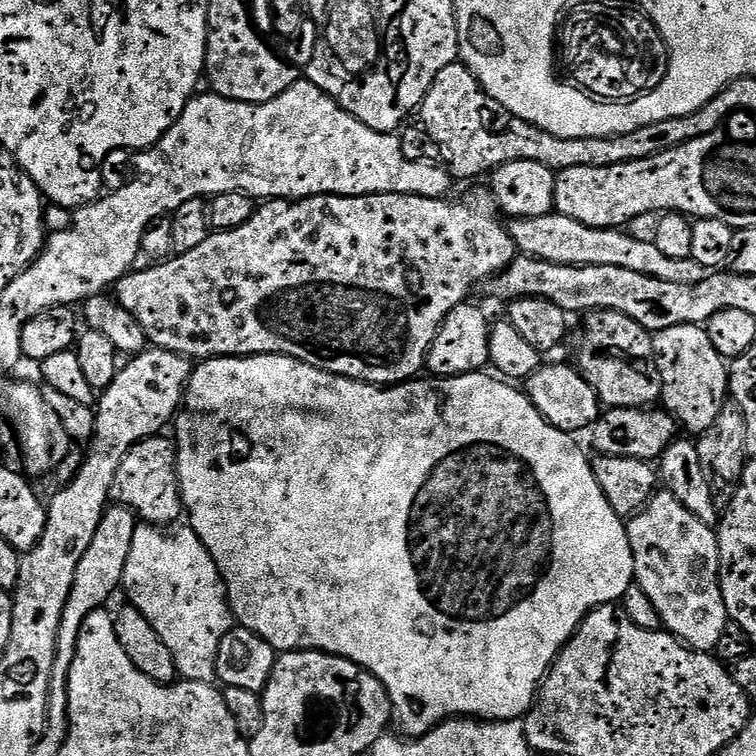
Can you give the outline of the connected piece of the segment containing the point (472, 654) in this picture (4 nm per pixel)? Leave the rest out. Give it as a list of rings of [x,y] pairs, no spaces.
[[[217,356],[217,357],[215,357],[215,358],[213,358],[213,359],[211,359],[211,360],[205,360],[205,361],[203,361],[203,362],[200,362],[200,363],[197,363],[197,364],[196,364],[196,365],[195,365],[195,367],[193,367],[193,370],[192,370],[192,376],[191,376],[191,377],[190,377],[190,378],[189,378],[189,380],[188,380],[188,386],[187,386],[187,389],[186,389],[186,408],[189,408],[189,410],[190,410],[190,411],[192,411],[192,412],[193,412],[193,414],[194,414],[194,415],[196,415],[196,417],[194,417],[194,418],[193,418],[193,420],[192,420],[192,421],[190,421],[190,422],[189,422],[189,424],[188,424],[188,425],[186,425],[186,426],[185,426],[185,428],[184,428],[184,429],[182,429],[182,430],[181,430],[181,432],[180,432],[180,440],[179,440],[179,439],[178,439],[178,443],[177,443],[177,444],[176,444],[176,463],[175,463],[175,466],[176,466],[176,479],[177,479],[177,480],[179,480],[179,482],[180,482],[180,499],[181,499],[181,501],[182,501],[182,504],[183,504],[183,507],[184,507],[184,508],[185,508],[185,509],[186,509],[186,520],[187,520],[187,516],[188,516],[188,520],[187,520],[187,523],[188,523],[188,524],[189,524],[189,525],[190,525],[190,527],[191,527],[191,528],[193,528],[193,530],[195,530],[195,532],[196,532],[196,533],[197,533],[197,534],[198,534],[198,538],[199,538],[199,539],[200,539],[200,540],[201,540],[201,541],[202,541],[202,542],[203,542],[203,544],[204,544],[204,545],[205,545],[205,546],[206,546],[206,550],[210,550],[210,554],[211,554],[211,555],[212,555],[212,557],[213,557],[213,558],[214,558],[214,562],[215,562],[215,563],[216,563],[216,565],[217,565],[217,566],[218,566],[218,570],[219,570],[219,571],[220,571],[220,573],[221,573],[221,574],[222,574],[222,578],[223,578],[223,579],[224,579],[224,585],[225,585],[225,586],[226,586],[226,587],[227,587],[227,588],[228,588],[228,605],[230,605],[230,607],[232,607],[232,614],[233,614],[233,617],[234,617],[234,620],[235,620],[235,623],[236,623],[236,624],[237,624],[237,625],[239,625],[239,627],[242,627],[242,628],[248,628],[248,629],[249,629],[249,630],[250,630],[250,631],[252,631],[252,632],[253,632],[253,633],[254,633],[254,634],[258,634],[258,635],[259,635],[259,636],[261,636],[261,638],[262,638],[262,639],[263,639],[263,640],[265,640],[265,641],[266,641],[266,642],[270,642],[270,646],[271,646],[271,647],[272,647],[272,648],[274,648],[274,649],[276,649],[276,651],[277,651],[277,653],[282,653],[282,652],[299,652],[299,651],[301,651],[301,650],[311,650],[311,651],[313,651],[313,652],[328,652],[328,653],[330,653],[330,654],[331,654],[331,655],[332,655],[332,656],[344,656],[344,657],[346,657],[346,658],[347,658],[347,659],[348,659],[348,660],[353,660],[353,661],[354,661],[354,663],[355,663],[355,664],[361,664],[361,666],[362,666],[362,667],[364,667],[364,668],[365,668],[365,670],[367,670],[367,672],[369,672],[369,673],[370,673],[370,674],[374,674],[374,675],[375,675],[375,676],[376,676],[376,677],[377,677],[377,678],[379,678],[379,679],[380,679],[380,681],[381,681],[381,682],[382,682],[382,686],[383,686],[383,687],[384,687],[384,689],[385,689],[385,690],[387,690],[387,691],[388,691],[388,696],[389,696],[389,697],[390,697],[390,698],[391,698],[391,700],[392,700],[392,706],[393,706],[393,709],[394,709],[394,724],[395,724],[395,727],[396,727],[396,724],[397,724],[397,726],[398,726],[398,727],[400,727],[400,728],[401,728],[401,730],[400,730],[400,729],[399,729],[399,731],[400,731],[400,732],[401,732],[401,733],[403,733],[403,735],[404,735],[404,736],[405,736],[405,737],[408,737],[408,738],[415,738],[415,737],[417,737],[417,736],[424,736],[424,735],[426,735],[426,734],[427,734],[427,732],[428,732],[428,731],[429,731],[429,730],[430,730],[430,729],[431,729],[431,728],[436,728],[436,727],[437,727],[437,726],[439,726],[439,724],[443,724],[443,723],[444,723],[444,721],[445,721],[445,720],[447,720],[447,719],[449,719],[449,718],[471,718],[471,719],[474,719],[474,720],[519,720],[519,719],[521,719],[521,718],[523,718],[523,717],[525,717],[525,716],[527,716],[527,714],[528,714],[528,712],[529,712],[529,711],[530,711],[530,709],[532,709],[532,706],[533,706],[533,704],[535,704],[535,702],[536,702],[536,698],[537,698],[537,695],[538,695],[538,693],[539,693],[539,690],[540,690],[540,685],[541,685],[541,684],[543,684],[543,682],[544,682],[544,677],[545,677],[545,676],[547,676],[547,674],[548,674],[548,669],[549,669],[549,668],[551,668],[551,666],[552,666],[552,663],[553,663],[553,662],[555,662],[555,660],[556,660],[556,655],[558,655],[558,654],[559,654],[559,652],[561,652],[561,650],[562,650],[562,649],[563,649],[563,648],[564,648],[564,645],[565,645],[565,644],[567,644],[567,642],[568,642],[568,640],[569,640],[569,639],[570,639],[570,637],[572,637],[572,636],[573,636],[573,634],[574,634],[574,633],[575,633],[575,632],[576,632],[576,631],[577,631],[577,630],[578,630],[578,626],[579,626],[579,625],[580,625],[580,623],[582,623],[582,621],[584,621],[584,619],[586,619],[586,618],[587,618],[587,616],[588,616],[588,614],[589,614],[589,612],[591,612],[591,611],[592,611],[592,609],[593,609],[593,608],[601,608],[601,607],[602,607],[602,605],[603,605],[603,604],[616,604],[616,603],[617,603],[617,602],[620,602],[620,601],[623,601],[623,598],[624,598],[624,595],[625,595],[625,594],[626,594],[626,590],[627,590],[627,589],[628,589],[628,588],[631,588],[631,587],[633,587],[633,584],[634,584],[634,581],[635,581],[635,579],[636,579],[636,571],[635,571],[635,570],[634,570],[634,554],[633,554],[633,553],[632,553],[632,551],[631,551],[631,550],[630,550],[630,538],[629,538],[629,537],[628,537],[628,529],[627,529],[627,527],[626,527],[626,524],[625,524],[625,521],[624,521],[624,520],[623,520],[623,519],[622,519],[622,517],[621,517],[621,516],[620,516],[620,515],[618,515],[618,513],[617,513],[617,512],[616,512],[616,511],[615,511],[615,510],[613,510],[613,509],[612,509],[612,507],[611,507],[611,506],[610,506],[610,502],[606,502],[606,494],[602,494],[602,486],[598,486],[598,482],[597,482],[597,481],[596,481],[596,476],[595,476],[595,474],[593,474],[593,473],[592,473],[592,466],[591,466],[591,463],[590,463],[590,456],[587,456],[587,454],[586,454],[586,453],[584,453],[584,452],[583,452],[583,450],[582,450],[582,449],[580,449],[580,448],[579,448],[579,446],[578,446],[578,445],[576,445],[576,444],[575,444],[575,442],[574,442],[574,441],[572,441],[572,440],[575,440],[575,439],[573,439],[573,437],[572,437],[572,436],[571,436],[571,435],[569,435],[569,433],[567,433],[567,432],[563,432],[563,431],[562,431],[562,430],[558,430],[558,429],[557,429],[557,428],[555,428],[555,427],[554,427],[554,426],[553,426],[553,425],[552,425],[552,424],[551,424],[551,423],[550,423],[550,422],[546,422],[546,418],[542,418],[542,414],[541,414],[541,413],[540,413],[540,412],[539,412],[539,411],[538,411],[538,410],[537,410],[537,409],[536,409],[536,408],[535,408],[535,406],[533,406],[533,405],[532,405],[532,403],[531,403],[531,402],[530,402],[530,398],[529,398],[529,397],[528,397],[528,393],[527,393],[527,391],[524,391],[524,390],[521,390],[521,389],[520,389],[520,392],[519,392],[519,390],[518,390],[518,389],[516,389],[516,388],[519,388],[519,387],[517,387],[517,385],[516,385],[516,384],[515,384],[515,383],[512,383],[512,382],[509,382],[509,381],[507,381],[507,380],[505,380],[505,379],[503,379],[503,378],[497,378],[497,377],[496,377],[496,376],[495,376],[495,375],[492,375],[492,376],[493,376],[493,377],[492,377],[492,376],[487,376],[487,375],[488,375],[488,374],[489,374],[489,373],[488,373],[488,372],[487,372],[487,371],[484,371],[484,370],[481,370],[481,371],[479,371],[479,372],[467,372],[467,373],[466,373],[466,374],[462,374],[462,375],[461,375],[461,376],[445,376],[445,377],[443,377],[443,378],[427,378],[427,379],[428,379],[428,380],[424,380],[424,379],[425,379],[425,378],[417,378],[417,379],[415,379],[415,380],[408,380],[408,381],[407,381],[407,382],[406,382],[406,383],[404,383],[404,384],[394,384],[394,385],[391,385],[391,386],[381,386],[381,385],[378,385],[378,384],[367,384],[367,383],[366,383],[366,382],[362,382],[362,381],[361,381],[361,380],[351,380],[351,379],[350,379],[350,378],[342,378],[342,377],[341,377],[341,376],[335,376],[335,375],[334,375],[334,374],[330,374],[330,373],[329,373],[329,372],[327,372],[327,371],[326,371],[326,370],[318,370],[318,369],[317,369],[317,368],[315,368],[315,367],[314,367],[314,366],[310,366],[310,365],[309,365],[309,364],[307,364],[307,363],[306,363],[306,362],[302,362],[302,361],[301,361],[301,360],[299,360],[299,359],[298,359],[298,358],[290,358],[290,357],[289,357],[289,356]]]

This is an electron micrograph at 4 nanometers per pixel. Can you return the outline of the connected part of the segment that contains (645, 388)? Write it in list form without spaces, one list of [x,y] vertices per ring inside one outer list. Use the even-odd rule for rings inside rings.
[[[614,310],[590,312],[583,317],[584,333],[580,336],[580,364],[578,370],[590,382],[601,405],[609,408],[647,408],[660,400],[660,371],[654,354],[653,333],[648,332],[634,318]]]

